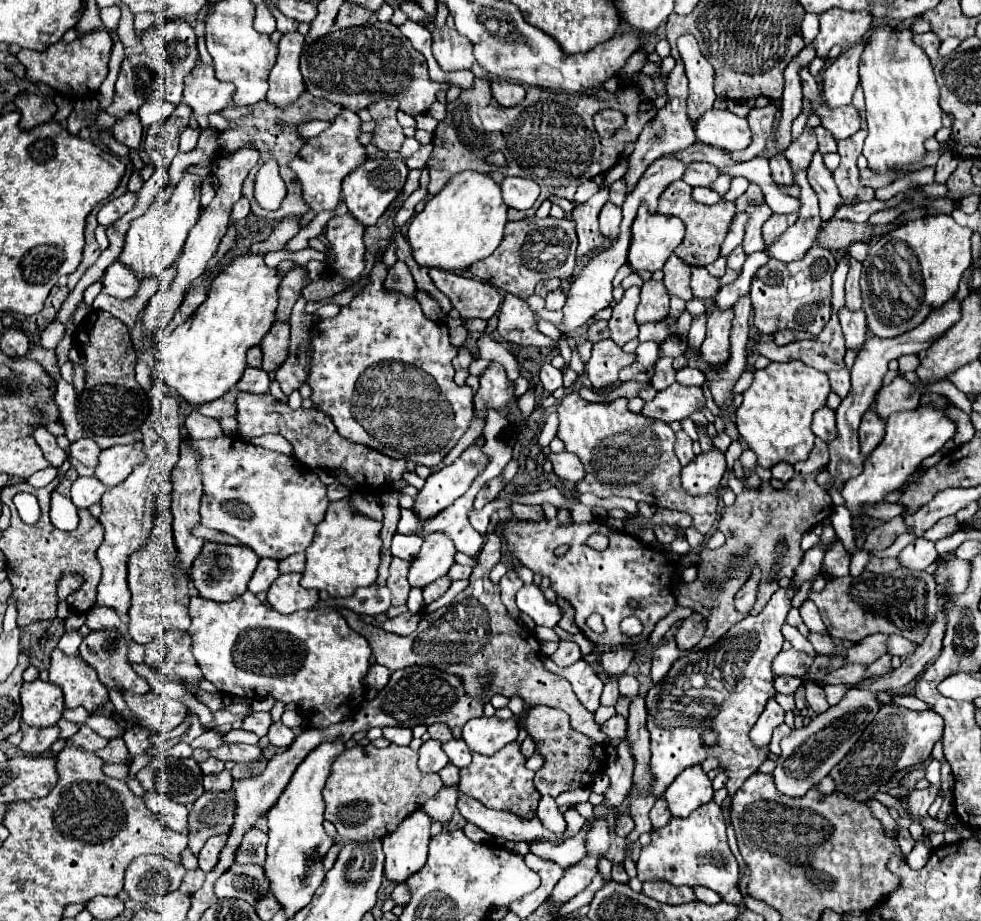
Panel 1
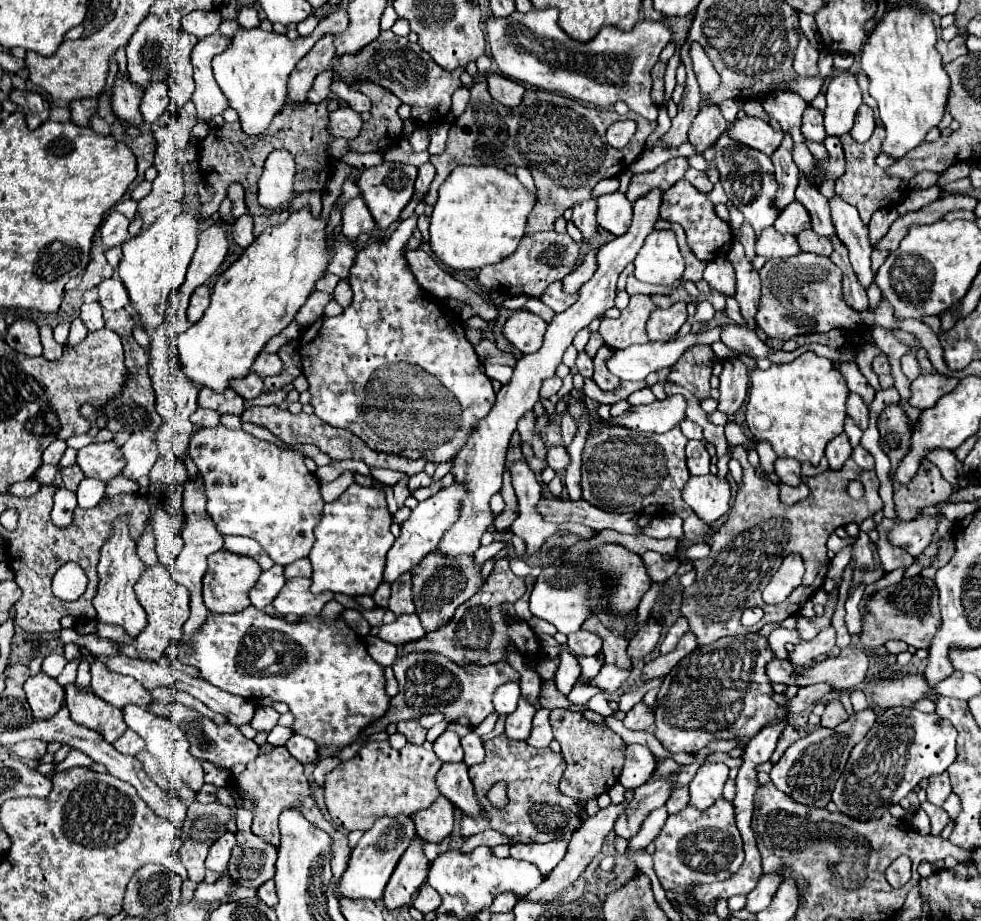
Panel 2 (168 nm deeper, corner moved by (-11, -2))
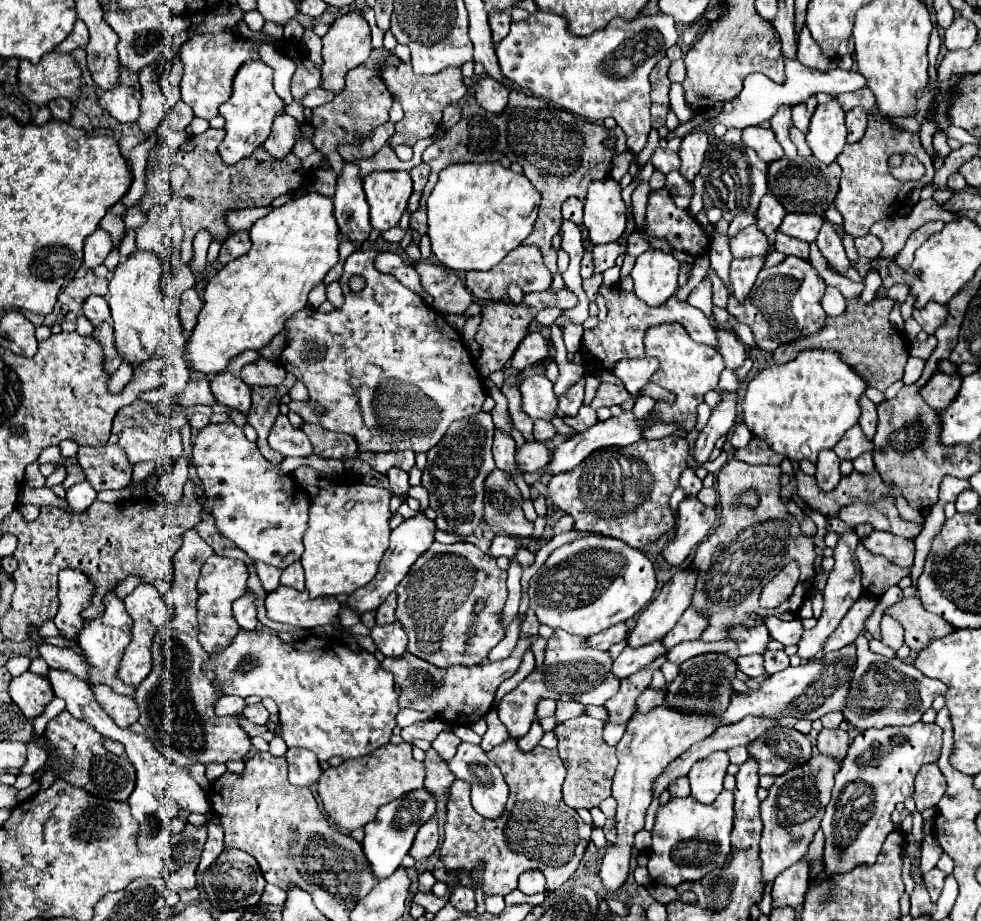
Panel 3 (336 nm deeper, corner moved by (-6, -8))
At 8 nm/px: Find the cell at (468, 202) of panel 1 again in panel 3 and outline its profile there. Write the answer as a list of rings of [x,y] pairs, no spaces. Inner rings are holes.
[[[500,162],[456,164],[440,172],[440,180],[428,198],[428,236],[436,260],[452,272],[490,270],[506,258],[510,250],[520,246],[532,232],[540,206],[540,194],[526,176],[514,174]]]

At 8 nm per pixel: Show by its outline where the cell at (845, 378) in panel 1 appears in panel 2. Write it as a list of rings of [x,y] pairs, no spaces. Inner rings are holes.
[[[849,394],[849,398],[847,398],[847,414],[849,414],[849,418],[861,428],[861,430],[867,430],[867,424],[869,424],[869,410],[867,410],[867,406],[863,404],[863,400],[861,400],[861,396],[857,396],[857,394]]]

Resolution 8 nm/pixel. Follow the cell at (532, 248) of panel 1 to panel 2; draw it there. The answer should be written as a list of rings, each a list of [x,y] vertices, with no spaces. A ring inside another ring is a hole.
[[[543,232],[537,236],[523,236],[517,252],[501,260],[499,264],[485,266],[479,270],[477,280],[489,290],[499,290],[507,296],[541,296],[541,292],[557,280],[571,274],[579,260],[579,246],[567,236],[557,232]]]

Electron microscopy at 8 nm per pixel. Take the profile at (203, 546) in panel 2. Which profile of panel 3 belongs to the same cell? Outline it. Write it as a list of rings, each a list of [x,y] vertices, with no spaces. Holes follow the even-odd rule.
[[[192,528],[184,532],[182,548],[174,558],[174,582],[166,600],[174,608],[174,616],[168,620],[152,644],[152,672],[144,678],[136,692],[136,704],[140,710],[138,722],[146,728],[144,734],[152,738],[156,750],[172,758],[178,766],[200,764],[226,764],[230,760],[246,760],[250,754],[250,738],[238,726],[234,716],[216,718],[214,702],[220,698],[212,690],[212,676],[202,672],[202,662],[208,652],[198,642],[198,620],[196,620],[196,582],[200,566],[210,558],[214,550],[206,540]]]

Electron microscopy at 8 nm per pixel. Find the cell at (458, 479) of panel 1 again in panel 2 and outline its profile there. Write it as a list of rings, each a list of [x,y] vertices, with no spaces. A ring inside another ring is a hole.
[[[451,484],[449,488],[439,490],[435,496],[419,502],[419,506],[415,510],[411,510],[411,516],[401,524],[401,534],[395,540],[395,544],[391,546],[391,550],[387,552],[387,566],[385,566],[385,576],[383,582],[393,584],[403,572],[409,572],[413,566],[419,564],[419,560],[423,556],[427,556],[431,550],[437,548],[441,536],[445,534],[445,530],[449,530],[449,526],[453,526],[453,522],[459,516],[459,500],[465,496],[465,488]]]

